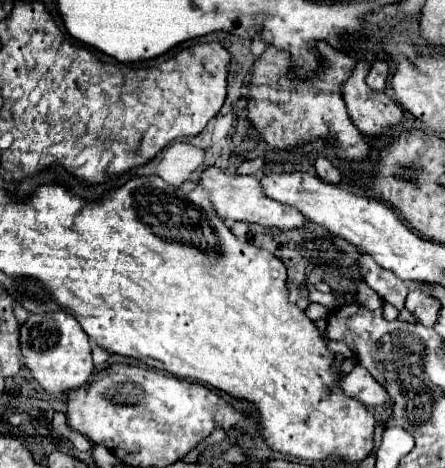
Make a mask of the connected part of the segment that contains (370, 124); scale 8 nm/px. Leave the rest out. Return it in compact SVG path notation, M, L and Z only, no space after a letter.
M365 59L357 61L353 75L343 85L343 99L347 103L349 117L359 133L367 137L381 137L403 121L405 111L387 93L371 91L365 83L367 73L369 63Z

